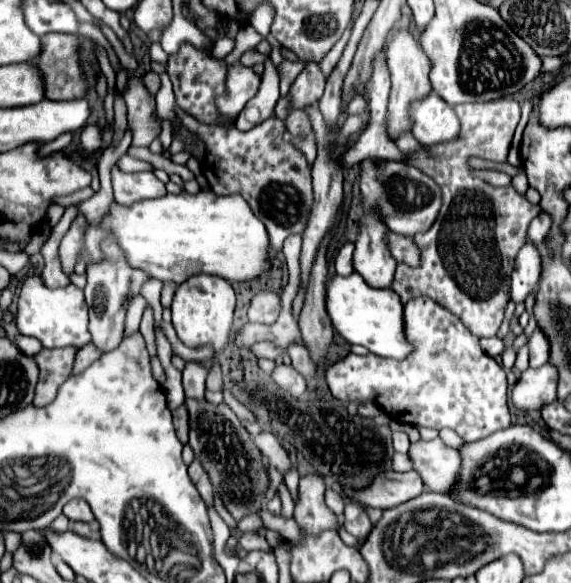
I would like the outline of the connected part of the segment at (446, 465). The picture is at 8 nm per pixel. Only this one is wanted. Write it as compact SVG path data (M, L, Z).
M441 438L411 442L409 458L413 470L421 476L427 490L449 494L459 478L461 458L457 450L445 446Z

